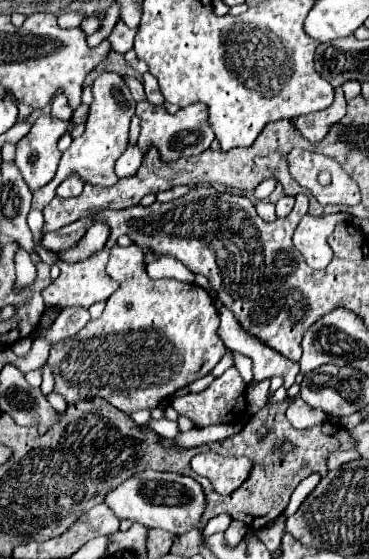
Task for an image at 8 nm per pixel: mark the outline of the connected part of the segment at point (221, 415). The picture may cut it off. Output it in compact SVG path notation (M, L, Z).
M233 366L226 370L220 378L216 378L206 390L202 390L198 394L176 396L170 406L180 416L192 418L196 428L206 428L206 426L212 426L212 424L232 424L246 412L246 394L244 392L246 392L246 384L240 378L238 370Z

